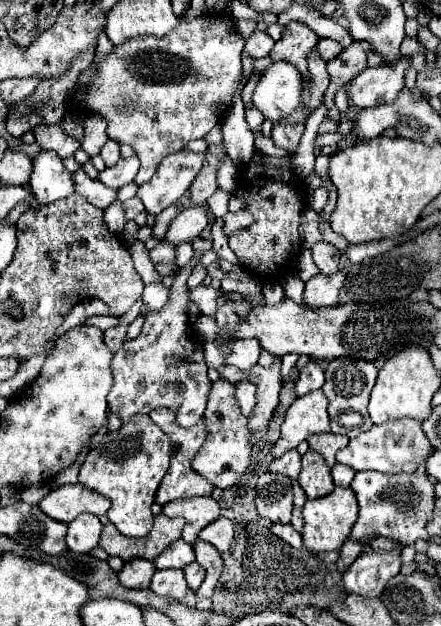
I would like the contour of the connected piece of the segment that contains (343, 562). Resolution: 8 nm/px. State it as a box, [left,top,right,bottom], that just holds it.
[336,539,364,569]

